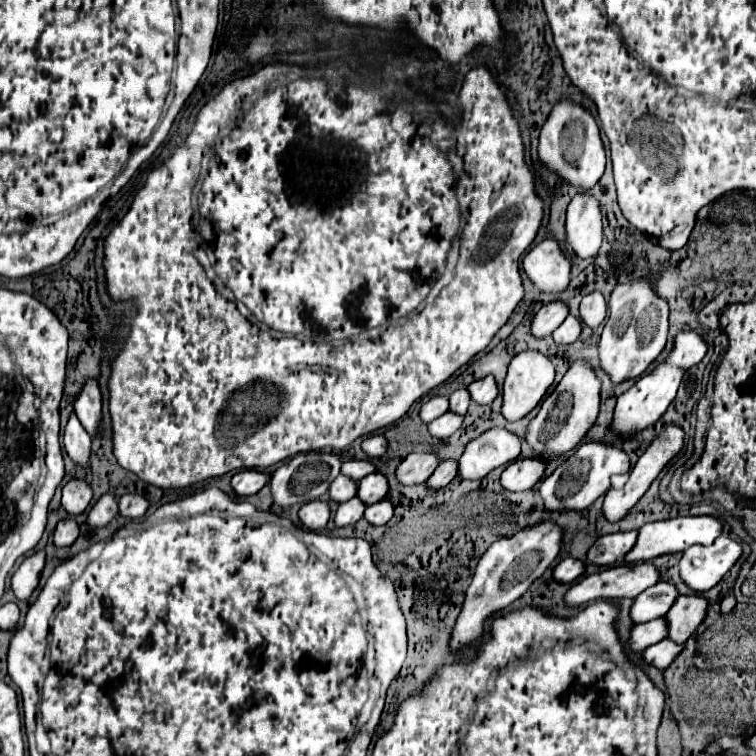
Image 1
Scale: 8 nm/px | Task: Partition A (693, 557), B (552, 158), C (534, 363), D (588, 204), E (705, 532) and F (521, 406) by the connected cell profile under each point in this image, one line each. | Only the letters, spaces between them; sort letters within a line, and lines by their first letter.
A
B
C F
D
E

